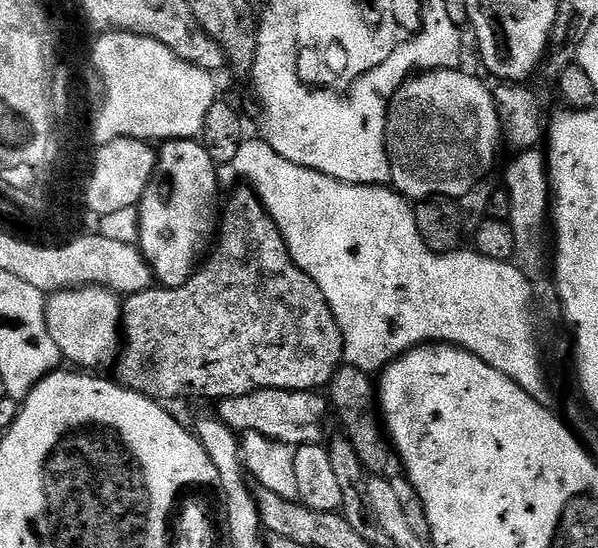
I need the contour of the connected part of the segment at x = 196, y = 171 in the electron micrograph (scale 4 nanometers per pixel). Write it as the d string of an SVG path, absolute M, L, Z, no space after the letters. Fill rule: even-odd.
M174 138L159 147L156 171L148 182L146 192L140 197L140 237L138 247L145 260L152 267L155 281L161 287L181 286L190 280L209 253L218 230L218 202L220 182L216 179L218 164L206 152L203 141L191 138Z

